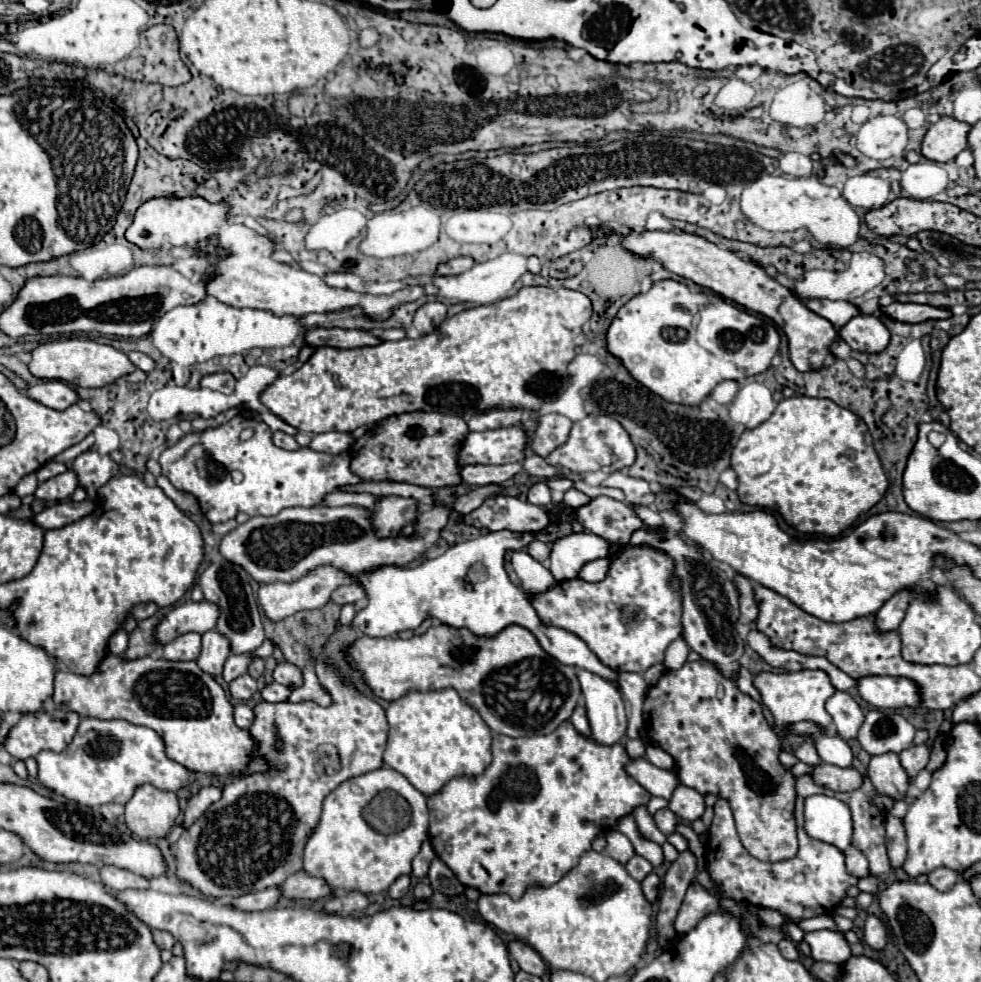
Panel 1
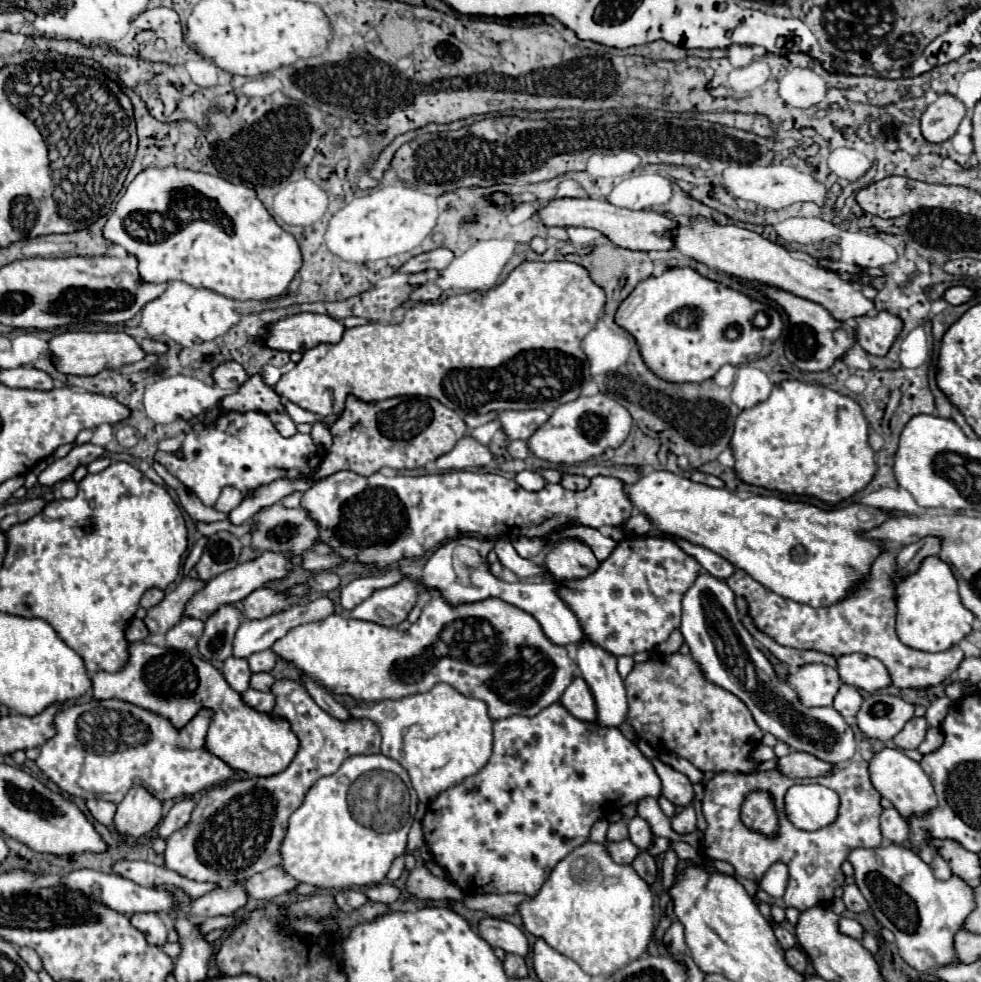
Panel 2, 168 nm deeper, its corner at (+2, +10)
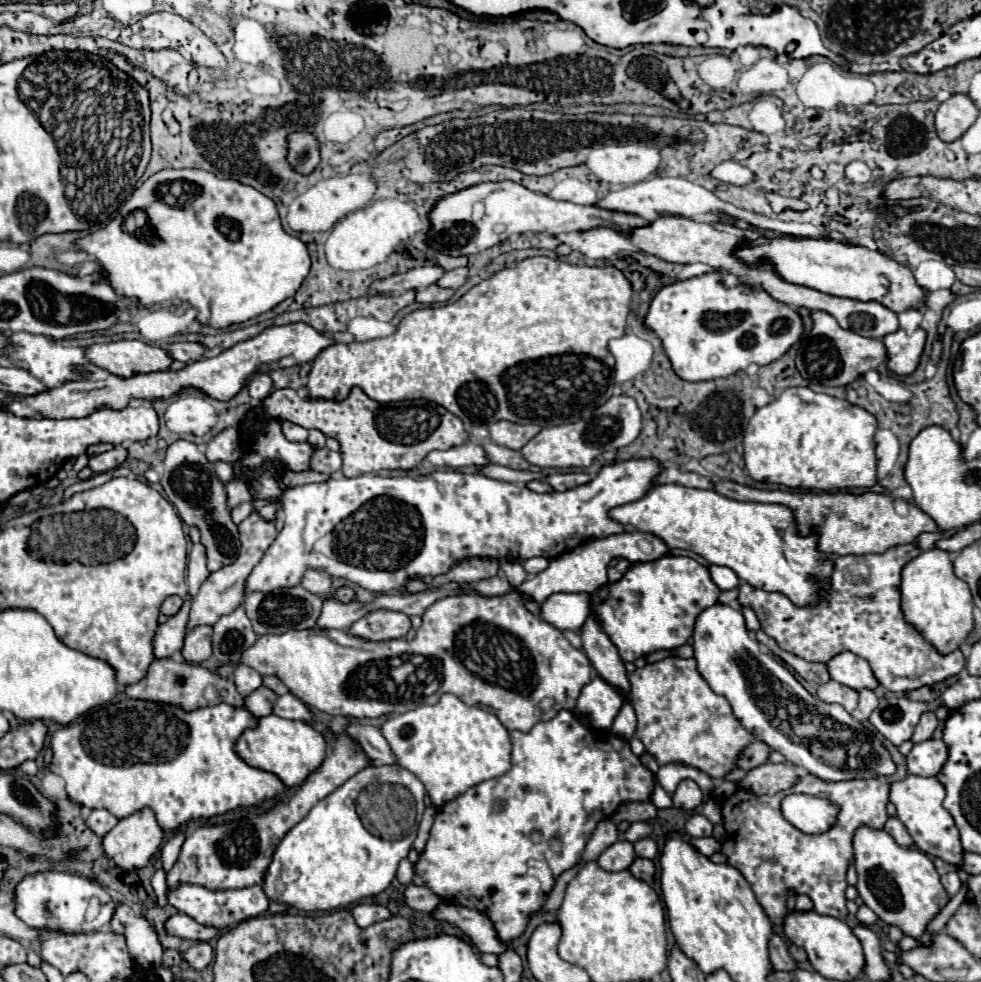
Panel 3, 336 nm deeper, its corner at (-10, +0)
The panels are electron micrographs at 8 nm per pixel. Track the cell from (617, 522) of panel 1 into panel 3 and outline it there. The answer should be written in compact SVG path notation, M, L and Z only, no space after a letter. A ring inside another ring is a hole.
M570 472L570 474L552 474L546 478L548 484L558 490L558 492L564 492L564 490L570 490L570 488L576 488L576 486L582 486L582 484L588 484L592 478L586 474L586 472Z

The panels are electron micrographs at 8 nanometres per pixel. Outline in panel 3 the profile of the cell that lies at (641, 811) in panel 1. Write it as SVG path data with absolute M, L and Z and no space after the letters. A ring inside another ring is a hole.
M652 838L638 840L634 844L634 850L636 850L636 856L640 856L640 858L656 858L658 856L658 844Z

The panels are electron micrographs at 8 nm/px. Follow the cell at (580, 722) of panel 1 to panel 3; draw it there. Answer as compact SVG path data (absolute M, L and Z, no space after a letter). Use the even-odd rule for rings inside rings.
M594 678L580 692L574 714L584 718L594 728L608 730L624 704L624 696L606 684L602 678Z

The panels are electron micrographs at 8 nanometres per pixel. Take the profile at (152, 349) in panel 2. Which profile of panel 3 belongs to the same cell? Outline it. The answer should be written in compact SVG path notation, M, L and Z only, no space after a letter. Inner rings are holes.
M178 342L178 344L170 344L168 346L168 354L172 360L200 360L204 356L206 348L202 344L194 344L194 342Z

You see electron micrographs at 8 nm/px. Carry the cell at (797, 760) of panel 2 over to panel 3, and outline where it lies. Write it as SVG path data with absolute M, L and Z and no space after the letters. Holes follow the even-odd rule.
M762 764L758 768L752 768L748 776L738 784L744 790L750 790L754 794L776 794L782 790L792 788L800 780L798 770L794 764Z

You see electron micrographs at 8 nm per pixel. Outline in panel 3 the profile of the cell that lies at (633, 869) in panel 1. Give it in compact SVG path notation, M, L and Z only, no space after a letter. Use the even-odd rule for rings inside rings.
M618 840L616 844L612 844L610 848L606 848L600 858L598 864L604 870L628 870L632 866L632 862L636 860L636 854L632 852L632 844L626 840Z

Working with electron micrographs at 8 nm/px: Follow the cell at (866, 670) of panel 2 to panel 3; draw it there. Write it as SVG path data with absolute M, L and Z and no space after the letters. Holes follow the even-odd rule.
M842 652L836 658L832 658L828 662L828 672L830 672L832 680L836 680L844 686L850 686L858 692L862 688L876 690L880 686L880 682L876 680L870 664L864 658L852 654L852 652Z

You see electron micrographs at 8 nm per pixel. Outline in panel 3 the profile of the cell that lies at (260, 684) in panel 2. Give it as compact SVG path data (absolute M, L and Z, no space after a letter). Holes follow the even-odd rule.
M260 686L246 698L246 710L252 712L254 716L268 716L272 712L272 704L276 702L276 698L278 696L270 688Z

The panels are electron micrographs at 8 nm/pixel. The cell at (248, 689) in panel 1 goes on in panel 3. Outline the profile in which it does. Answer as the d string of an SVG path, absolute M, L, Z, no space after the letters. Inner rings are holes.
M238 664L236 670L234 670L234 676L232 676L238 692L246 698L250 696L256 688L262 686L262 674L256 672L254 668L248 668L246 664Z

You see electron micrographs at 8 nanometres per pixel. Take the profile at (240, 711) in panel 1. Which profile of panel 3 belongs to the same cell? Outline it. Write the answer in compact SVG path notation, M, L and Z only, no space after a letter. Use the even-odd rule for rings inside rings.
M284 694L276 700L272 712L280 718L288 718L288 720L310 720L312 714L308 712L308 708L292 694Z

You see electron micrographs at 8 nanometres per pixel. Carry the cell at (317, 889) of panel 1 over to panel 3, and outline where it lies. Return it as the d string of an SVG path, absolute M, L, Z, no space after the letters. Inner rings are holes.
M180 884L178 888L168 890L168 904L174 906L178 912L192 916L200 924L208 924L208 926L216 926L216 928L224 930L224 928L232 928L248 918L260 916L262 912L268 910L270 900L268 900L268 896L264 896L264 888L260 888L260 886L238 888L238 890L216 890L214 892L204 886L196 886L196 884Z

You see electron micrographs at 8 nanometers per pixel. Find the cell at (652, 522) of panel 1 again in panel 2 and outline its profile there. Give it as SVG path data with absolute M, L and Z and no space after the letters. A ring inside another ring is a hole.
M676 538L676 542L678 542L678 546L680 546L686 554L690 554L694 560L698 560L698 564L700 564L708 574L712 574L714 578L726 580L726 578L734 572L734 566L732 566L728 560L724 560L722 556L714 554L712 550L708 550L708 548L704 548L704 546L690 544L690 542L680 540L680 538Z

